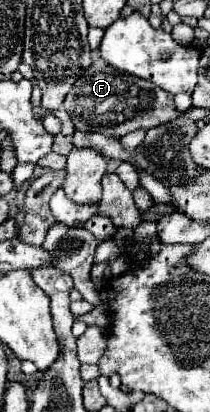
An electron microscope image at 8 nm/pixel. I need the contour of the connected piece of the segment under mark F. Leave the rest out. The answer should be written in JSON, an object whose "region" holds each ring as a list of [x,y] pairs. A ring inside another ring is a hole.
{"region":[[[100,57],[92,61],[92,65],[78,77],[72,91],[64,99],[64,109],[70,113],[74,127],[80,131],[100,131],[104,135],[124,137],[130,131],[152,129],[156,125],[168,123],[170,119],[178,119],[186,111],[178,111],[174,107],[174,97],[162,91],[158,85],[138,79],[134,75],[122,73]]]}

